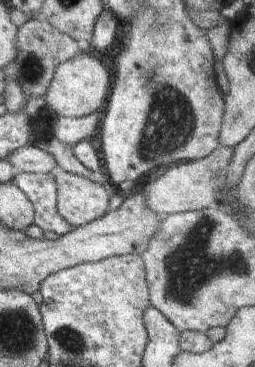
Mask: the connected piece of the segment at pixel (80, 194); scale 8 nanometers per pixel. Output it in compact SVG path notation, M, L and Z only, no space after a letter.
M60 170L57 182L57 211L74 228L88 224L109 210L110 194L100 183Z

